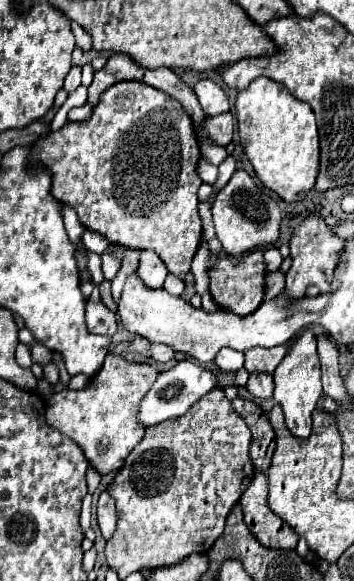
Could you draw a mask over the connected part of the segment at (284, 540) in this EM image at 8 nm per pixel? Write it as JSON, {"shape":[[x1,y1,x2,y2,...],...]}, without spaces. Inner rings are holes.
{"shape":[[254,474,252,484,240,498,244,522,262,546,294,550,298,544,298,534,268,508,266,494,268,494,266,474]]}

